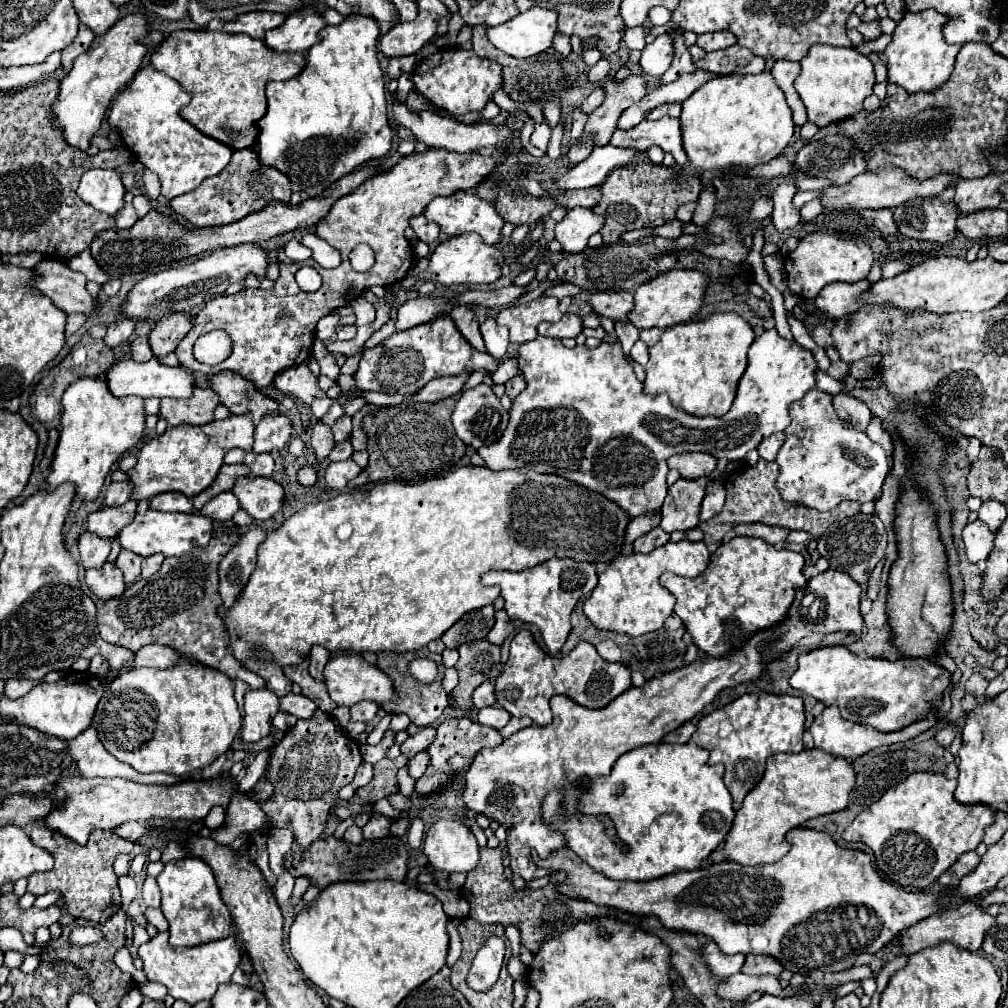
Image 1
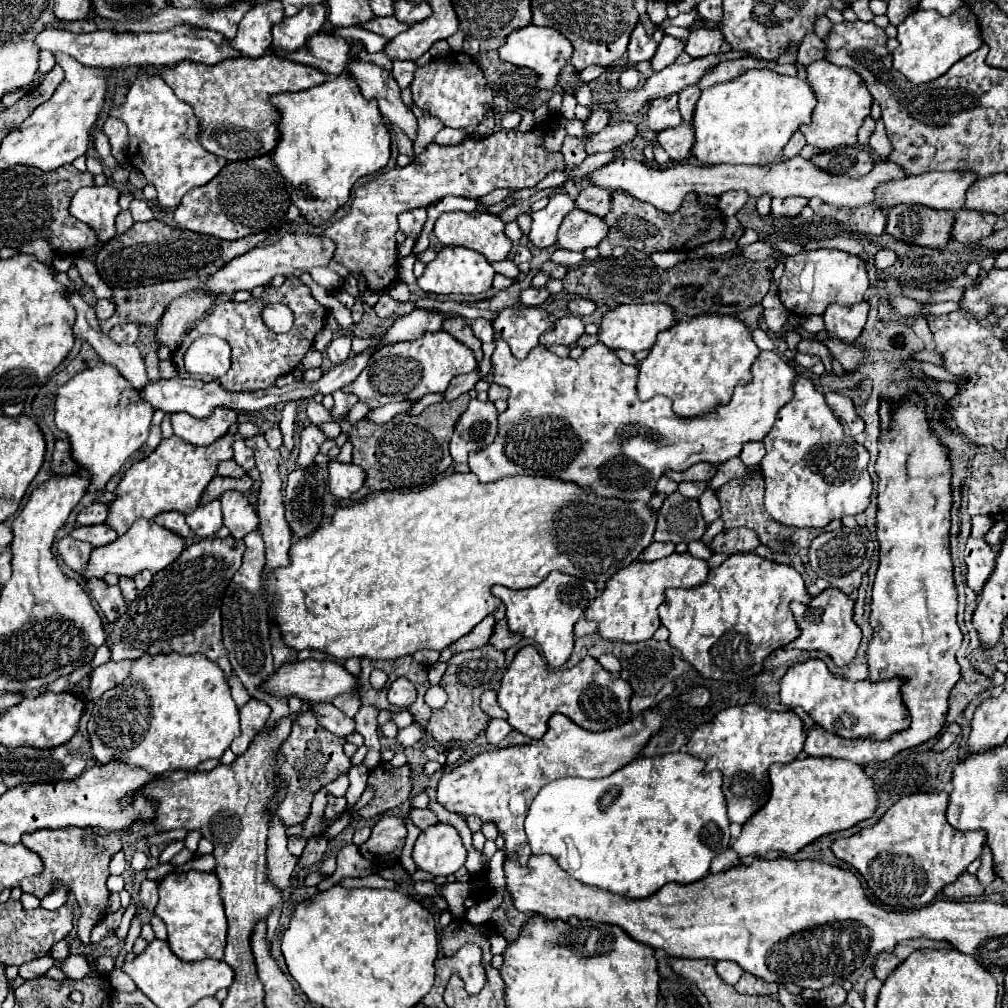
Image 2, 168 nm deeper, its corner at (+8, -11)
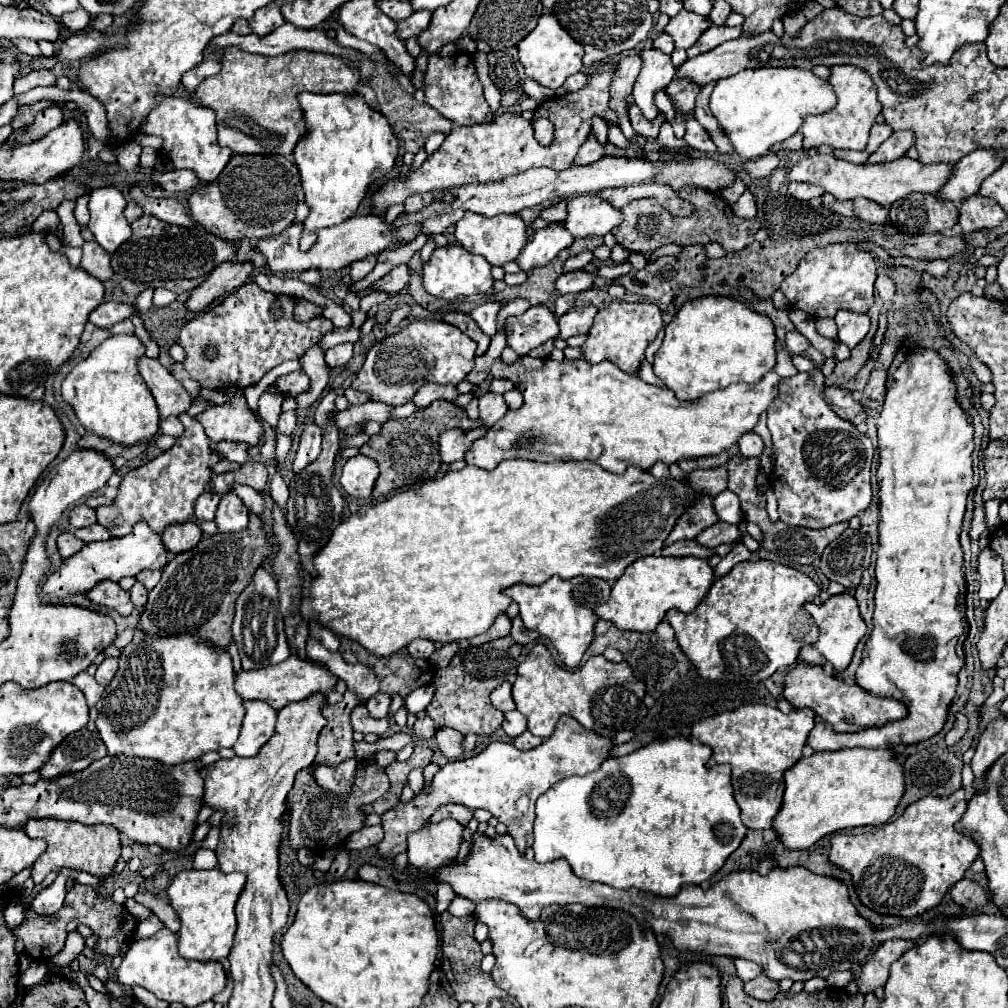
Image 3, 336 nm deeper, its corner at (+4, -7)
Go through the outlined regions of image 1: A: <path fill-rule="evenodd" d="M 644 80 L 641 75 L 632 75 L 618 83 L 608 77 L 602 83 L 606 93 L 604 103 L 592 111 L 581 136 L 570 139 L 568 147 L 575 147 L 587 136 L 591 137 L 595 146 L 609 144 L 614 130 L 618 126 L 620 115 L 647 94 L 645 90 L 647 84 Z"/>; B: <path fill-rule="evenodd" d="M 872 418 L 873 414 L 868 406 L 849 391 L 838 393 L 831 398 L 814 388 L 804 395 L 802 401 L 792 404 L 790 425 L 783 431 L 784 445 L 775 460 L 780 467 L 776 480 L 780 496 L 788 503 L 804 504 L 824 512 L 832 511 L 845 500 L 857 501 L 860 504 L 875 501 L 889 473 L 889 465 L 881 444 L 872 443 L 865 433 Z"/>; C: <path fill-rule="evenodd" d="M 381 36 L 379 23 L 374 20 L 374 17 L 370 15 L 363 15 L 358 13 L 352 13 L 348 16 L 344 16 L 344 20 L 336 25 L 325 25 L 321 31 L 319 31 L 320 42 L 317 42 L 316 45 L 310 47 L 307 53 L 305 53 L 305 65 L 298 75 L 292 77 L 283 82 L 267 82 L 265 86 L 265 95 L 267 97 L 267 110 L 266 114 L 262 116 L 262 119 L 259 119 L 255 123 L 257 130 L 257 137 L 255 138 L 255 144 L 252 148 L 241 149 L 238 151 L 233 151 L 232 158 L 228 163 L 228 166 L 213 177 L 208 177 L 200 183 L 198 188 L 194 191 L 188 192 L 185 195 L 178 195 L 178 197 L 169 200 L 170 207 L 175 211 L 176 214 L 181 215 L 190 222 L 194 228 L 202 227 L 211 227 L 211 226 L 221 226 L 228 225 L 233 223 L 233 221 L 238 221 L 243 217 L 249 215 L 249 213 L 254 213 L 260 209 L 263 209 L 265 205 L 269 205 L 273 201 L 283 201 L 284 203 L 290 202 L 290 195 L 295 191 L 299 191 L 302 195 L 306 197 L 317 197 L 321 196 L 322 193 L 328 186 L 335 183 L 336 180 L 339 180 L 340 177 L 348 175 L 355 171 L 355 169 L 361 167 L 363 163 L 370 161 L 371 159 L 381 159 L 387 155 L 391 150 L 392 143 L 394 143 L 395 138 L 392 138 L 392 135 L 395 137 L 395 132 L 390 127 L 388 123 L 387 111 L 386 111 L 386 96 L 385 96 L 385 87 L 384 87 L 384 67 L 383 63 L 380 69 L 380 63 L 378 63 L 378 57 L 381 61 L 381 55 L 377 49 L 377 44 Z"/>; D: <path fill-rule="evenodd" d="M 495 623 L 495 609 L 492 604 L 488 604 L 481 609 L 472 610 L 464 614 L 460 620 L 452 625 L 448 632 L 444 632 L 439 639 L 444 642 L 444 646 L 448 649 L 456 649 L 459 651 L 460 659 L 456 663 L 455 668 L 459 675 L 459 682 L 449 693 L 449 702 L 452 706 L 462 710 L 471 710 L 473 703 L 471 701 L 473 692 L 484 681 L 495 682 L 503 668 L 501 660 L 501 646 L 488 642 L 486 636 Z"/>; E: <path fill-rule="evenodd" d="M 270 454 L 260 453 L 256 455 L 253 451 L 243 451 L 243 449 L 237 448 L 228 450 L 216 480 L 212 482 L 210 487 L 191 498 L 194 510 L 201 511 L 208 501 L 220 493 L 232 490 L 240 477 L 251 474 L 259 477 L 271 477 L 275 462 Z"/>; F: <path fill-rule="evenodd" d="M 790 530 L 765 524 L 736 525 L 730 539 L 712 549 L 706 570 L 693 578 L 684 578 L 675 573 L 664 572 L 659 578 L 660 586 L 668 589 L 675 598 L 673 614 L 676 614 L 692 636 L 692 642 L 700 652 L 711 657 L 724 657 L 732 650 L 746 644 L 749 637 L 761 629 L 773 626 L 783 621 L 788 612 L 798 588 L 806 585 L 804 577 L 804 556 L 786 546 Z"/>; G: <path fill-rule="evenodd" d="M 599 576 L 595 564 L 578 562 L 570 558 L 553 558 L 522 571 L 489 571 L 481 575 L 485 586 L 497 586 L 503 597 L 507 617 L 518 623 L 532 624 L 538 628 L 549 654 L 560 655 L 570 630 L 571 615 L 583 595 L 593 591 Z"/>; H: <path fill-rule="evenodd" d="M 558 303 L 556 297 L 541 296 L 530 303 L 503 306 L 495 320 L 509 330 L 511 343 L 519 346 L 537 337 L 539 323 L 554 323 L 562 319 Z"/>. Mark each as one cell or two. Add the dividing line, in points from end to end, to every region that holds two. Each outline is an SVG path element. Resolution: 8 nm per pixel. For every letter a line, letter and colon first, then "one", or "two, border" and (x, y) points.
A: one
B: two, border (832, 398), (832, 407), (836, 414), (854, 428), (864, 432)
C: two, border (251, 148), (256, 159), (261, 164), (277, 168), (288, 178), (290, 185), (294, 189)
D: two, border (485, 638), (464, 642), (457, 648)
E: two, border (224, 464), (241, 463), (246, 465), (251, 473)
F: two, border (733, 535), (755, 536), (762, 538), (767, 543), (783, 546)
G: one
H: one

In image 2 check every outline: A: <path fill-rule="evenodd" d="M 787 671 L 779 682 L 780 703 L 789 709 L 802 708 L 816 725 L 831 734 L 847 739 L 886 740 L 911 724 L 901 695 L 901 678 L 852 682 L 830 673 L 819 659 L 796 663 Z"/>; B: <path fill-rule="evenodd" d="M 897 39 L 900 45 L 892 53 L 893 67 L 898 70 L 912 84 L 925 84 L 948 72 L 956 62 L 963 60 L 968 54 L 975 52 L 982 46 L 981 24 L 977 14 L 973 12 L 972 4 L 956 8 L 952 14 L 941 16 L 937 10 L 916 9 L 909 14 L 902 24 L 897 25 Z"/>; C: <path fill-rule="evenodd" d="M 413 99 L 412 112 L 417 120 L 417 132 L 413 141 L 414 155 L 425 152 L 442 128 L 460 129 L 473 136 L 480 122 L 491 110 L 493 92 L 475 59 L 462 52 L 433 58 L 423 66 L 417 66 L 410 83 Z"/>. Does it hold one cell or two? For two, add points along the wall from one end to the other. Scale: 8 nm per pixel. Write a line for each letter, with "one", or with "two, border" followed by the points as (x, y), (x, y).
A: one
B: one
C: two, border (413, 105), (415, 104), (429, 112), (445, 126)

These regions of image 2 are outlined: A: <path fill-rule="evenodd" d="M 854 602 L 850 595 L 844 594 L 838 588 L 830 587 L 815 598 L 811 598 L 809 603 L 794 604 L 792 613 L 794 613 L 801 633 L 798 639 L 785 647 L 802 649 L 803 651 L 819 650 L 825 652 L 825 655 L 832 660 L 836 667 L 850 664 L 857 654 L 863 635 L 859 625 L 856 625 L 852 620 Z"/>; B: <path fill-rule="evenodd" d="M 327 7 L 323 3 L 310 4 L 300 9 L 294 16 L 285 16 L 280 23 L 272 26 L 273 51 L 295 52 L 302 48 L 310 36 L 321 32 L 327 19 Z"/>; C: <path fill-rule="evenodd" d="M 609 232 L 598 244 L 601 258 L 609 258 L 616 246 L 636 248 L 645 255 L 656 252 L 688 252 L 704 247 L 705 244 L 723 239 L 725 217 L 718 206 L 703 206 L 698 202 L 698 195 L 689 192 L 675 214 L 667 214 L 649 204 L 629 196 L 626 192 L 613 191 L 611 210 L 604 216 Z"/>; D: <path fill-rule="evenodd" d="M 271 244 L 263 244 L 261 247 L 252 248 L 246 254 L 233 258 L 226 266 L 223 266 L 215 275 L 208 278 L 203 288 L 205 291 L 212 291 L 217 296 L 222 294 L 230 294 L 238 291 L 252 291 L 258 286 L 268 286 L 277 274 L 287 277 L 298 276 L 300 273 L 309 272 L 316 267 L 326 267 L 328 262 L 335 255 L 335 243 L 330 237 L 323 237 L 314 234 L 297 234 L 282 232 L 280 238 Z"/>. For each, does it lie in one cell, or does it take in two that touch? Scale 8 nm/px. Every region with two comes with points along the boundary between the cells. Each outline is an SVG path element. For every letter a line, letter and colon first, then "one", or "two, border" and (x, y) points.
A: one
B: one
C: one
D: one

